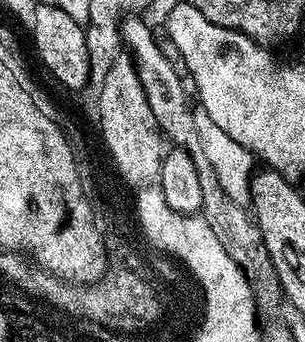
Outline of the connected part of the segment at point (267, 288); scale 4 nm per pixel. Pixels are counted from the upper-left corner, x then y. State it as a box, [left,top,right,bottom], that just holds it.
[122,17,281,316]

